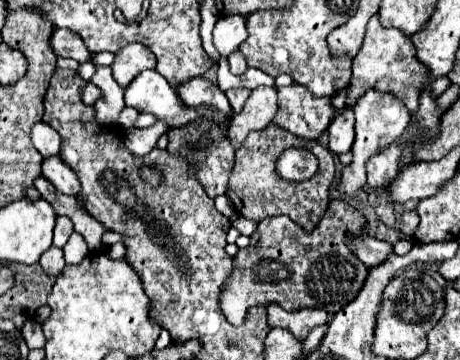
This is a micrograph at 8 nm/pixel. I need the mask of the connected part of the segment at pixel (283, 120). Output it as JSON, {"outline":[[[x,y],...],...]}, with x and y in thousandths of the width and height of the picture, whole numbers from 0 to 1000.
{"outline":[[[663,239],[602,244],[607,306],[593,339],[663,389],[693,389],[711,361],[728,300],[715,272],[685,272]]]}

